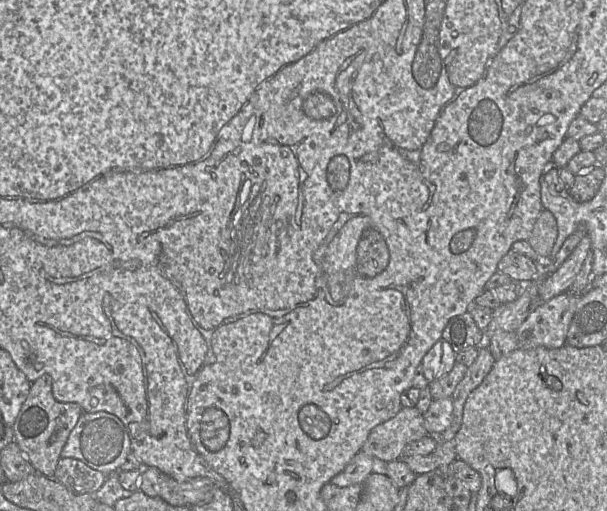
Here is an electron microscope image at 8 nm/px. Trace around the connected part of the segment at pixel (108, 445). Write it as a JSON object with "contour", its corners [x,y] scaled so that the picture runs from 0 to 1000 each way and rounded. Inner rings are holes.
{"contour":[[[165,804],[157,808],[137,806],[124,836],[114,849],[100,894],[124,896],[135,902],[152,918],[178,932],[198,924],[198,914],[216,885],[214,855],[199,822],[189,812]]]}

